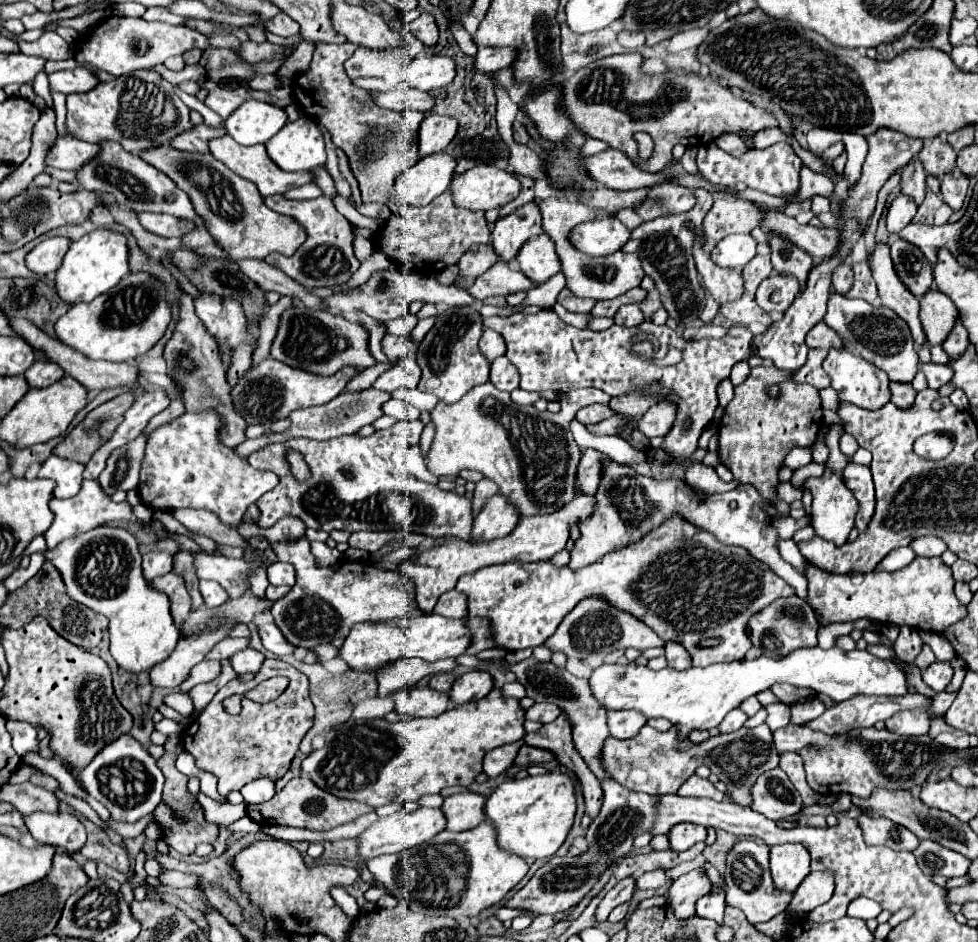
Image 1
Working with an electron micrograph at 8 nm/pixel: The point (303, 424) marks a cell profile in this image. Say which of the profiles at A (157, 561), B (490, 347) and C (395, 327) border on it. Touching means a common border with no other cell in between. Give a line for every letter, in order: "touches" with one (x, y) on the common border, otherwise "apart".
A: apart
B: apart
C: apart

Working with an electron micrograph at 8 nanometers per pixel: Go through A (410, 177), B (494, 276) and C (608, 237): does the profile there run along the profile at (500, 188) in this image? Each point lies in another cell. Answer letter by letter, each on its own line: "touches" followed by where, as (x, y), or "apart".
A: touches (451, 182)
B: apart
C: apart

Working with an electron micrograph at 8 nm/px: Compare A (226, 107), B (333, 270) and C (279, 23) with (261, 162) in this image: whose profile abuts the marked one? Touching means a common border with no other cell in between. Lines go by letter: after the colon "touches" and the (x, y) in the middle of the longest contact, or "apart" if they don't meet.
A: apart
B: touches (273, 194)
C: apart

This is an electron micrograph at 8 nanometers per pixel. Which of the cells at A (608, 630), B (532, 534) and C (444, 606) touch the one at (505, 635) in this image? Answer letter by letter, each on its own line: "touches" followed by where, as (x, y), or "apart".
A: touches (612, 608)
B: touches (499, 563)
C: touches (467, 599)

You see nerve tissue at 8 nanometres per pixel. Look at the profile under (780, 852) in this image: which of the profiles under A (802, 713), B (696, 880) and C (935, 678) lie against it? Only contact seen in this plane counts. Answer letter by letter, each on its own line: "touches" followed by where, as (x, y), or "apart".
A: apart
B: apart
C: apart

